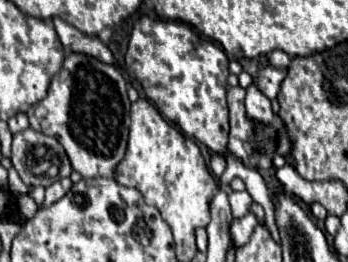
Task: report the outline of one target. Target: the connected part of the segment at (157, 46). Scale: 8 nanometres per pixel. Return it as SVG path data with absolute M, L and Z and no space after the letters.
M142 16L130 36L126 66L132 70L136 80L142 84L148 100L160 110L160 114L176 124L184 134L196 138L206 144L212 152L224 154L228 168L220 176L222 184L230 184L232 178L242 178L248 194L254 202L258 202L266 210L266 226L274 236L276 244L280 244L280 232L274 220L274 204L268 194L264 178L246 168L240 160L228 154L228 106L226 106L226 90L228 90L228 58L220 46L210 42L208 38L196 34L190 26L174 20L152 20Z

